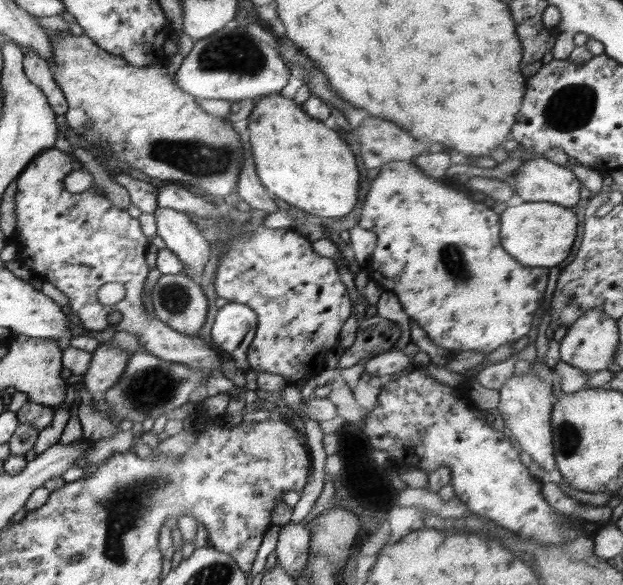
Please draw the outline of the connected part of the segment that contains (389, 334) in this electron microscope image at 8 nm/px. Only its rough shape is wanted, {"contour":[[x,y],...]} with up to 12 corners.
{"contour":[[378,314],[360,321],[335,369],[395,349],[402,329]]}

